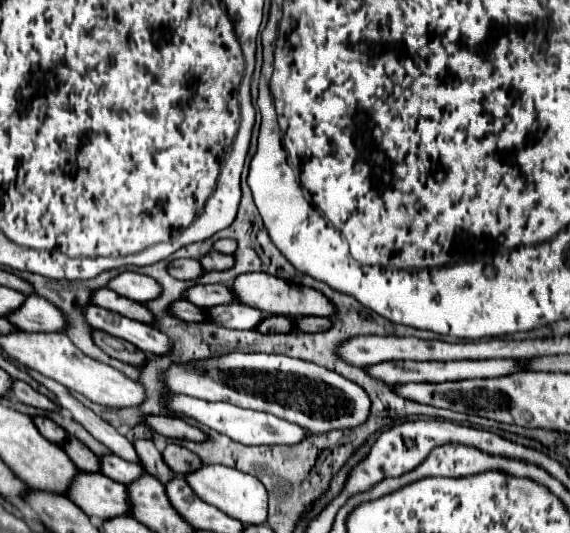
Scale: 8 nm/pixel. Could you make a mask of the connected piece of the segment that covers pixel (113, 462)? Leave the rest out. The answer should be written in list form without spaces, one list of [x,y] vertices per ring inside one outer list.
[[[115,454],[99,456],[99,462],[101,462],[101,472],[121,484],[129,484],[131,480],[135,480],[143,474],[143,470],[137,464],[127,464],[125,460],[121,460]]]

